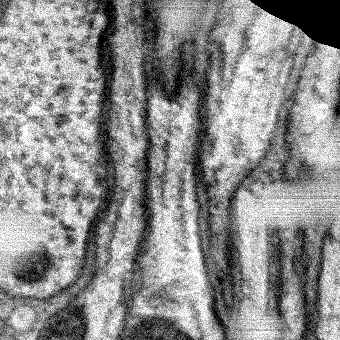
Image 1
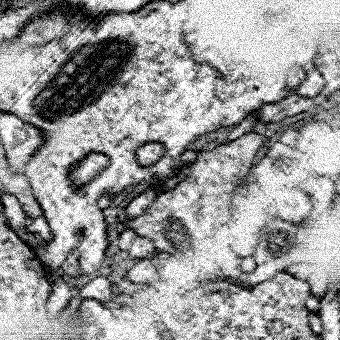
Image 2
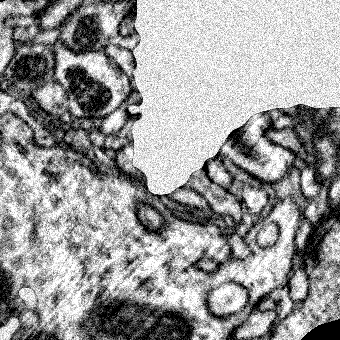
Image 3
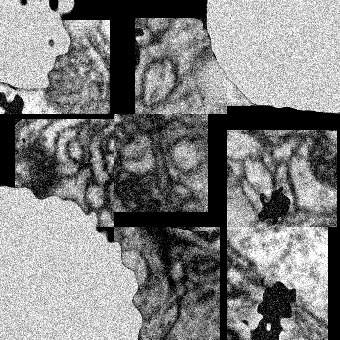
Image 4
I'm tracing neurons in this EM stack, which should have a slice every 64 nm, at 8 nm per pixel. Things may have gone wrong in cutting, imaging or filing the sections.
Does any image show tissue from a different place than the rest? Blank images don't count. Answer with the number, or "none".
1

